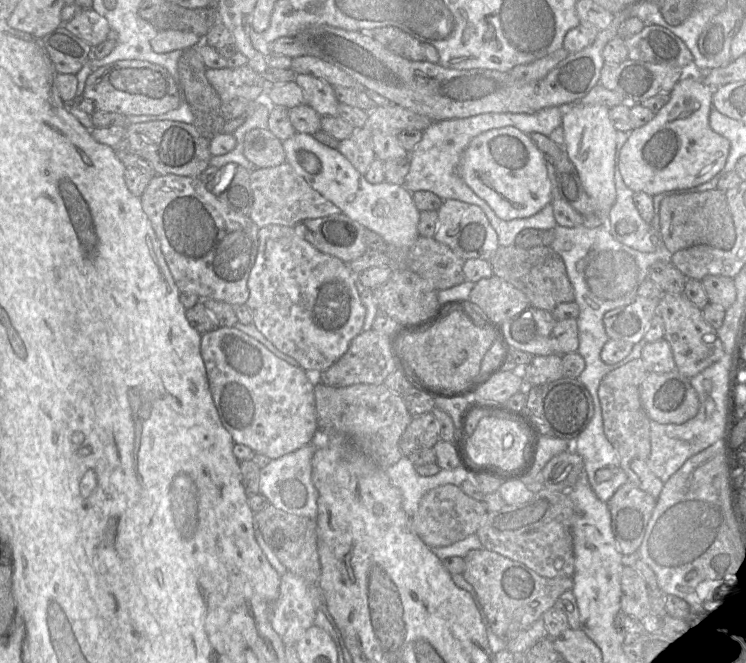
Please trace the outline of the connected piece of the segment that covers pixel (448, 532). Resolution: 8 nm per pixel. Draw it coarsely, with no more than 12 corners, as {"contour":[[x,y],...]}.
{"contour":[[460,487],[428,491],[410,518],[430,548],[475,534],[487,510]]}

